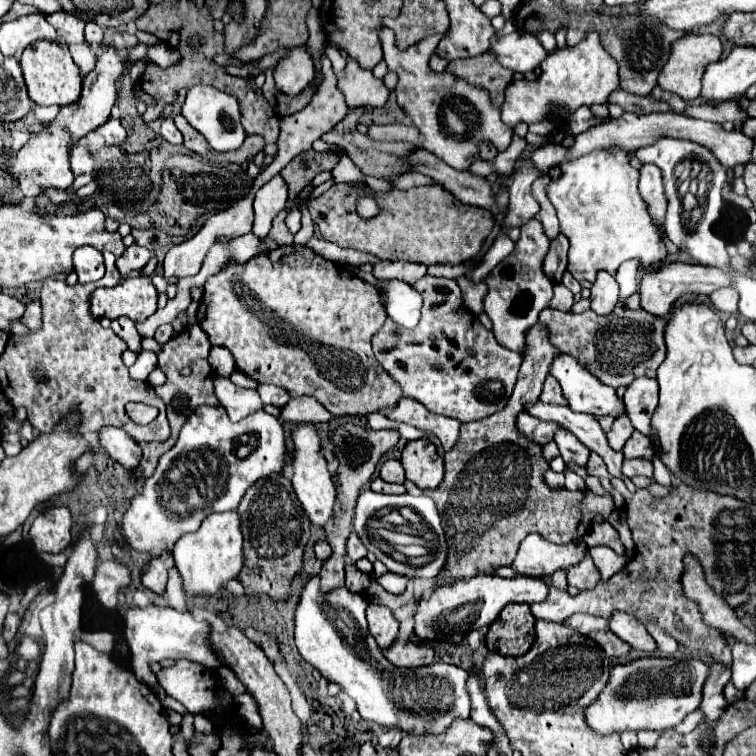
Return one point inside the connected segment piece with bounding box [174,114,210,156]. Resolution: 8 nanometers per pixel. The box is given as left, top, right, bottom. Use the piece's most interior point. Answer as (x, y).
(193, 140)

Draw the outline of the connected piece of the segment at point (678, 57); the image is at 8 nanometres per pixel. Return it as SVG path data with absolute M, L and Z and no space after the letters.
M688 34L672 44L670 58L658 76L658 86L682 96L682 100L694 100L702 90L702 74L708 62L716 62L722 56L722 42L714 34Z

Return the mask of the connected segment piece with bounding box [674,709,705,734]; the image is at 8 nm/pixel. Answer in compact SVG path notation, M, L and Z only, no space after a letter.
M697 709L694 712L688 714L680 724L674 727L674 730L682 734L689 733L694 730L696 726L702 723L704 718L704 714L699 709Z

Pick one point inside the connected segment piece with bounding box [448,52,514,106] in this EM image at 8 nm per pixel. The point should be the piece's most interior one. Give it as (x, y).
(486, 71)

